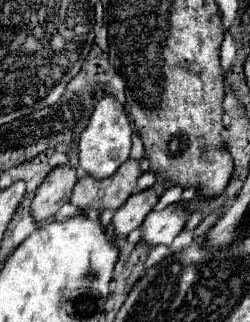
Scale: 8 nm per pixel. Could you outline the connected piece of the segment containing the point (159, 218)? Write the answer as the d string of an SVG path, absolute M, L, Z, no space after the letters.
M171 204L161 212L149 212L143 226L141 226L141 240L147 246L165 244L169 246L173 238L183 230L185 226L185 210L181 204Z

